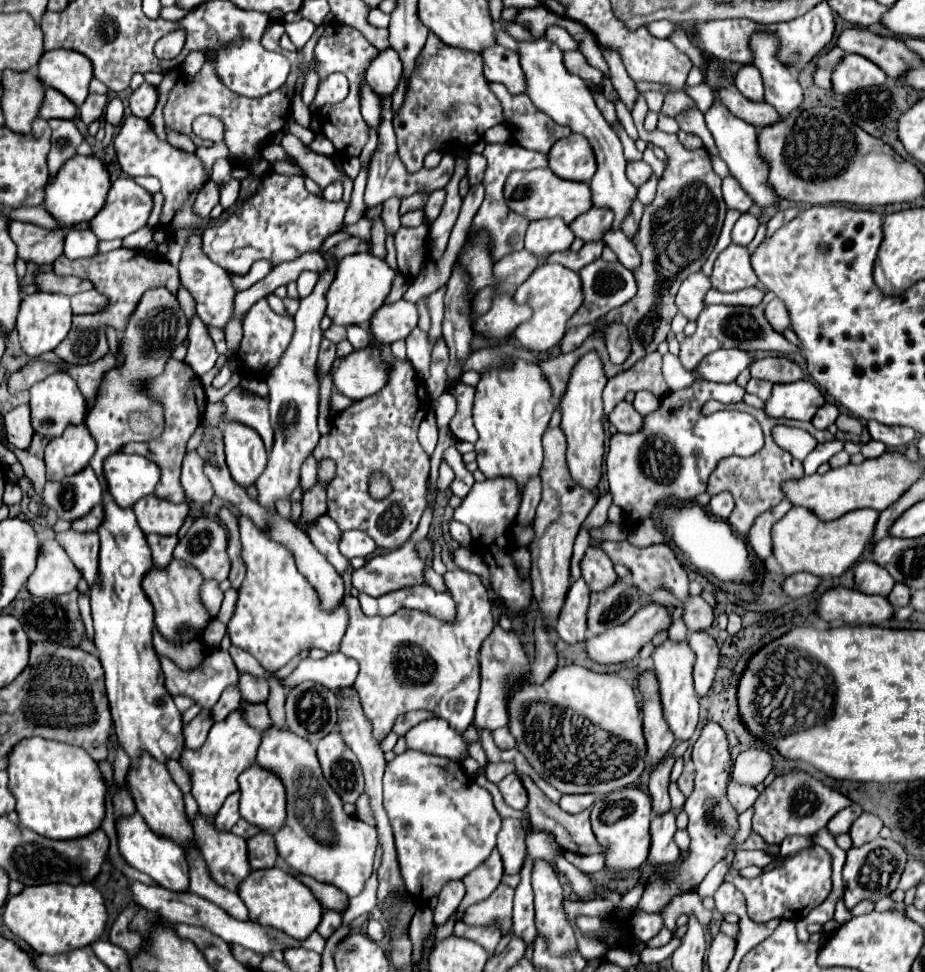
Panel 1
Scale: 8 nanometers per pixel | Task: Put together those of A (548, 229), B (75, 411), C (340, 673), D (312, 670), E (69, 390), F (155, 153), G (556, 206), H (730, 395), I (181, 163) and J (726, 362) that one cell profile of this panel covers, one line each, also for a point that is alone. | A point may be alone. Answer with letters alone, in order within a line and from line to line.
A
B E
C D
F I
G
H
J

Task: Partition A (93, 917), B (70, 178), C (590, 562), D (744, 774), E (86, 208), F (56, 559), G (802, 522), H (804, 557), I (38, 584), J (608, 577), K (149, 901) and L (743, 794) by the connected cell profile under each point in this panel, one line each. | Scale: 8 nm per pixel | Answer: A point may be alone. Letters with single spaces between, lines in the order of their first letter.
A
B E
C J
D
F I
G H
K
L

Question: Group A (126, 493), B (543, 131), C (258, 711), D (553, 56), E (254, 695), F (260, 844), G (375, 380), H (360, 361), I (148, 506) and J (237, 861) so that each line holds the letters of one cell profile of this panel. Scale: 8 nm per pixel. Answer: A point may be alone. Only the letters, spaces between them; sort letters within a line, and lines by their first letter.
A
B
C
D
E
F
G H
I
J

